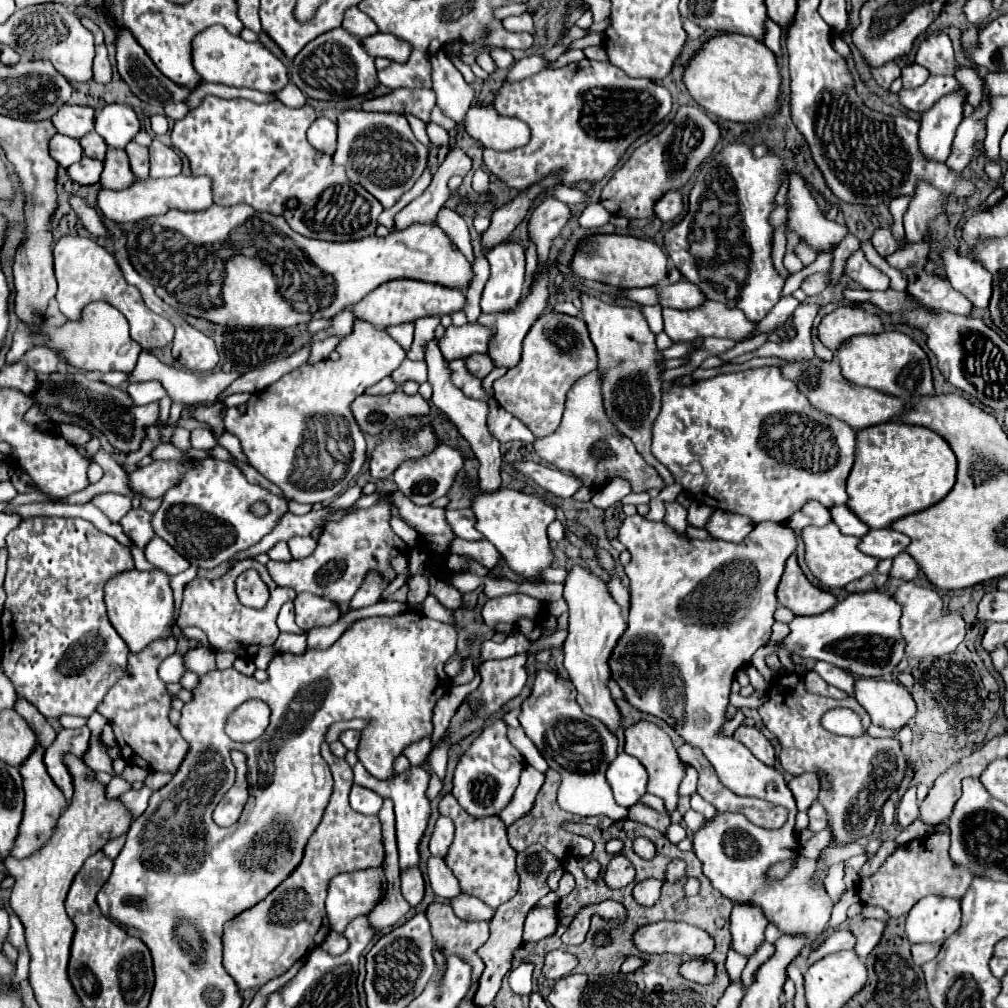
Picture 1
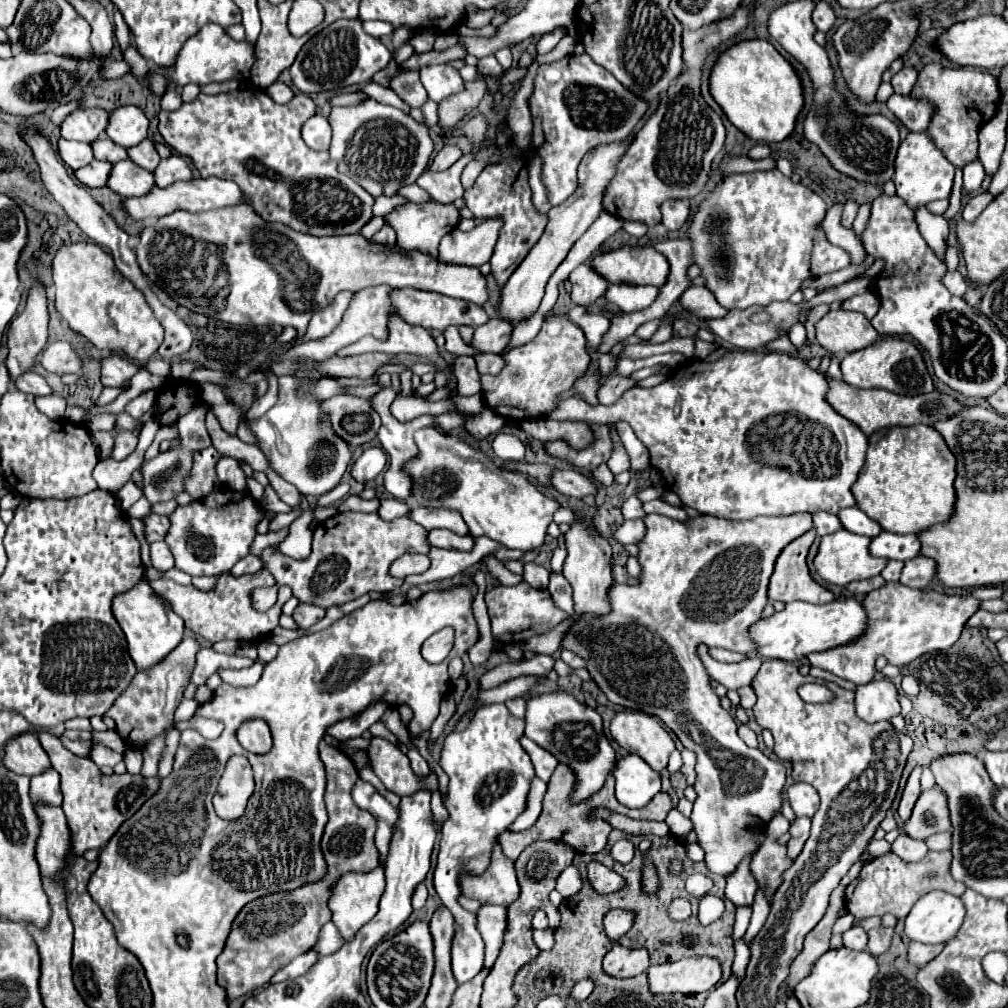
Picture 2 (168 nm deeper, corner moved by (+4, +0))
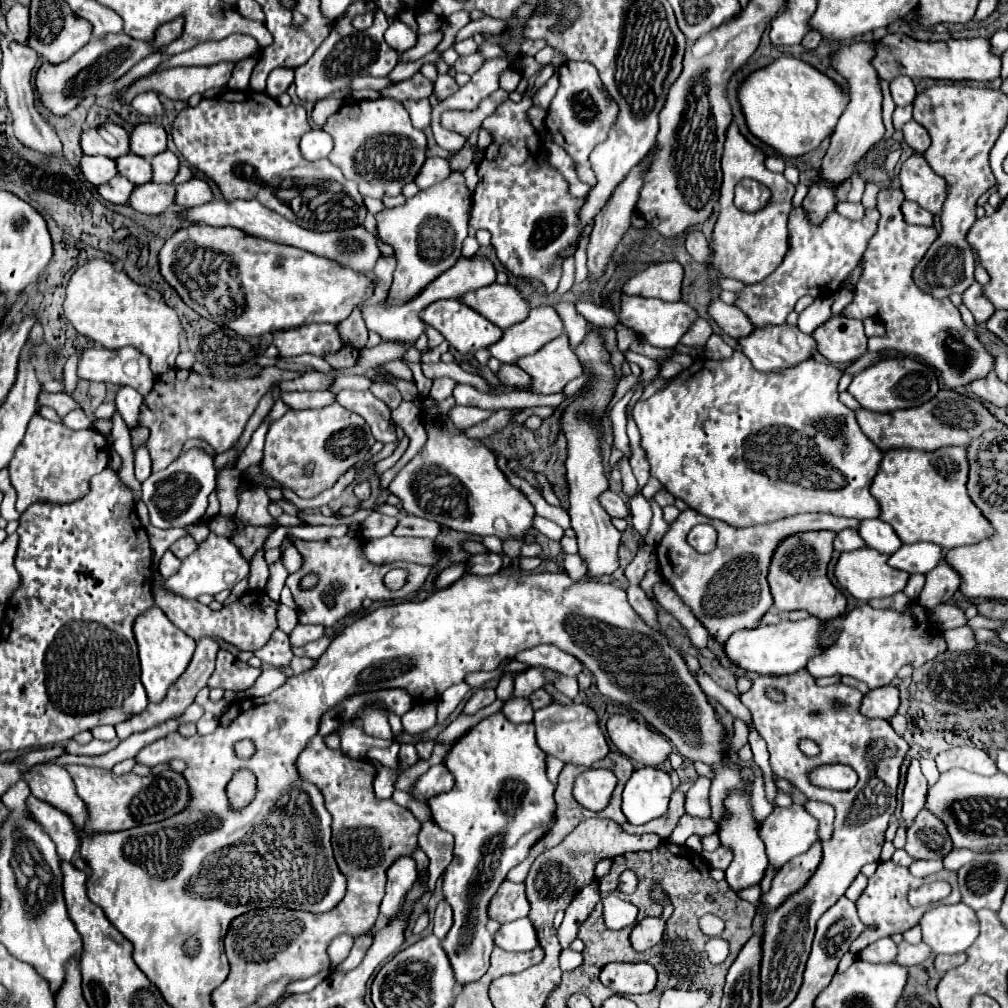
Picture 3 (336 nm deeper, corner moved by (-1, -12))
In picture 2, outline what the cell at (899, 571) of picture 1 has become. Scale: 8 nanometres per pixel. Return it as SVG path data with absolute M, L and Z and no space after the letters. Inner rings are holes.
M916 556L914 560L908 560L900 582L906 584L908 588L916 588L916 590L924 590L932 584L932 578L936 574L936 562L926 558L926 556Z

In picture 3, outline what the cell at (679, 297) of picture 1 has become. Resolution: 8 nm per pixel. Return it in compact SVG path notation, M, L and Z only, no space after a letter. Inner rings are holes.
M715 298L715 300L709 302L707 314L715 320L715 324L717 324L727 336L731 336L731 338L735 338L735 340L747 336L747 334L753 330L753 326L751 326L751 322L747 320L747 316L743 316L741 312L737 312L735 306L725 304L725 302L719 300L719 298Z

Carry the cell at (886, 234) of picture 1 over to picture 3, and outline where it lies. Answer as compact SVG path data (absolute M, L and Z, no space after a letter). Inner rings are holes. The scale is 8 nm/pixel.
M895 186L877 194L877 210L881 214L879 226L863 254L863 276L855 288L853 302L845 306L843 316L879 318L885 324L885 334L869 340L871 352L897 350L907 356L919 356L939 372L945 388L959 390L985 378L993 370L995 358L979 336L973 330L967 330L959 308L949 298L937 300L915 284L913 270L923 260L939 232L935 228L907 224L901 214L901 200L905 200L905 196Z

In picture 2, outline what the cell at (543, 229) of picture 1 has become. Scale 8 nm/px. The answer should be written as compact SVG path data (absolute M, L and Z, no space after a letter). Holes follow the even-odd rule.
M570 54L558 62L542 64L538 68L538 76L534 80L534 92L530 96L530 112L532 112L532 124L534 124L534 150L540 152L544 160L544 184L548 188L548 196L552 206L562 204L578 186L578 164L584 158L588 150L592 150L598 144L608 144L614 140L626 138L634 126L640 122L640 118L646 114L648 104L628 92L610 72L606 72L602 66L598 66L588 54Z

